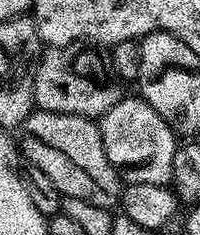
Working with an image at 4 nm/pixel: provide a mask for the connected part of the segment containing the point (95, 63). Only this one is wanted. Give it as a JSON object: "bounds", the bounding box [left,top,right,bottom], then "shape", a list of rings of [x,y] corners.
{"bounds":[35,46,121,118],"shape":[[[51,46],[39,59],[39,69],[35,75],[35,103],[44,112],[64,112],[92,118],[102,117],[104,112],[112,108],[121,99],[120,81],[111,71],[108,61],[98,56],[91,46]]]}

